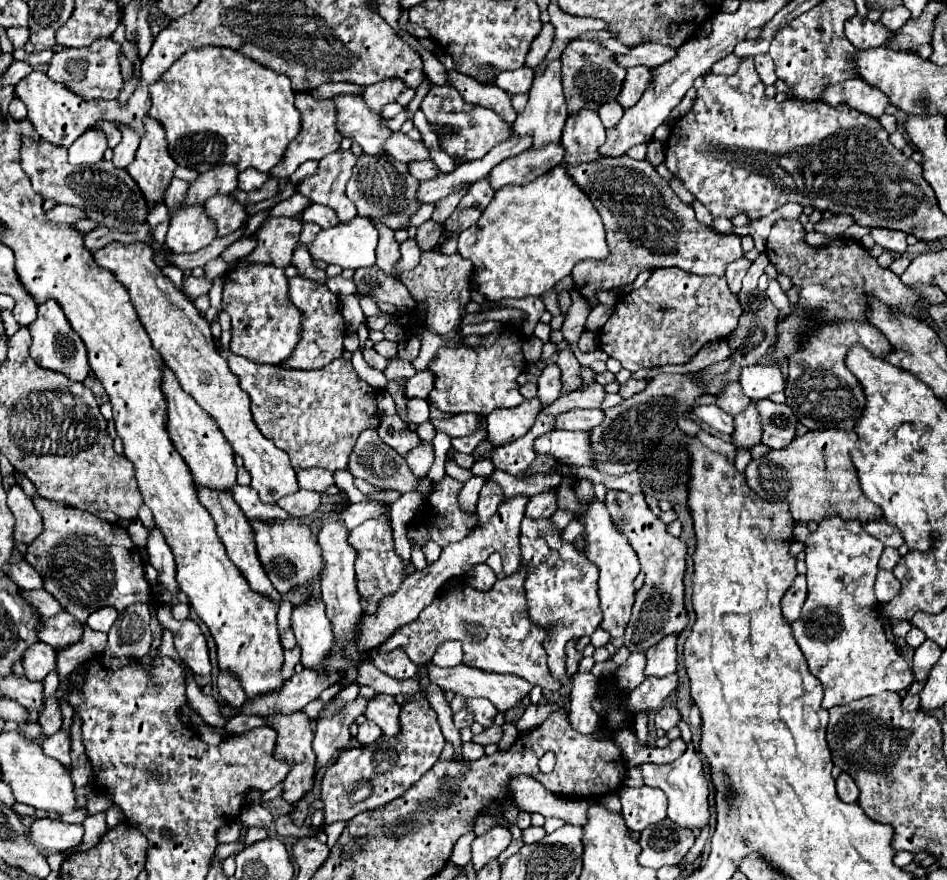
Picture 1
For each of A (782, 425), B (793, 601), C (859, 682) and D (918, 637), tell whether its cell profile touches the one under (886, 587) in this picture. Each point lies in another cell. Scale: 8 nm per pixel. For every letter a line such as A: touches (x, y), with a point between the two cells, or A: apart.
A: apart
B: apart
C: touches (874, 590)
D: apart

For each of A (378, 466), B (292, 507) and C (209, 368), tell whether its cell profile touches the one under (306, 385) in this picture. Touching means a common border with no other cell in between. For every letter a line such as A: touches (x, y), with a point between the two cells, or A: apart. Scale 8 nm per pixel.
A: touches (355, 443)
B: apart
C: touches (252, 414)

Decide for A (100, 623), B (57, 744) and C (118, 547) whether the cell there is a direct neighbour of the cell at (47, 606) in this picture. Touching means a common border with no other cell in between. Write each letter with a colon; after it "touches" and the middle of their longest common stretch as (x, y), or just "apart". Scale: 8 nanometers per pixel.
A: apart
B: apart
C: touches (55, 598)

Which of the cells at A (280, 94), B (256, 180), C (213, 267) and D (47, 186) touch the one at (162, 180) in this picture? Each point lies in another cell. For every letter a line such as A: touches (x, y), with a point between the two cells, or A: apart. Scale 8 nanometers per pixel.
A: touches (166, 138)
B: apart
C: apart
D: touches (139, 188)

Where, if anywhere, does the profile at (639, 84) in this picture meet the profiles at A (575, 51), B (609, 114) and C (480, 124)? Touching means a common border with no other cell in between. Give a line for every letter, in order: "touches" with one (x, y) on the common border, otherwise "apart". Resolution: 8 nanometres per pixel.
A: touches (622, 84)
B: touches (620, 103)
C: apart

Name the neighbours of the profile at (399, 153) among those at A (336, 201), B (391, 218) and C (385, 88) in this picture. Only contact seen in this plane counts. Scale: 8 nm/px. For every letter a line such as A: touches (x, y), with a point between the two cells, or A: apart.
A: apart
B: touches (396, 159)
C: apart

